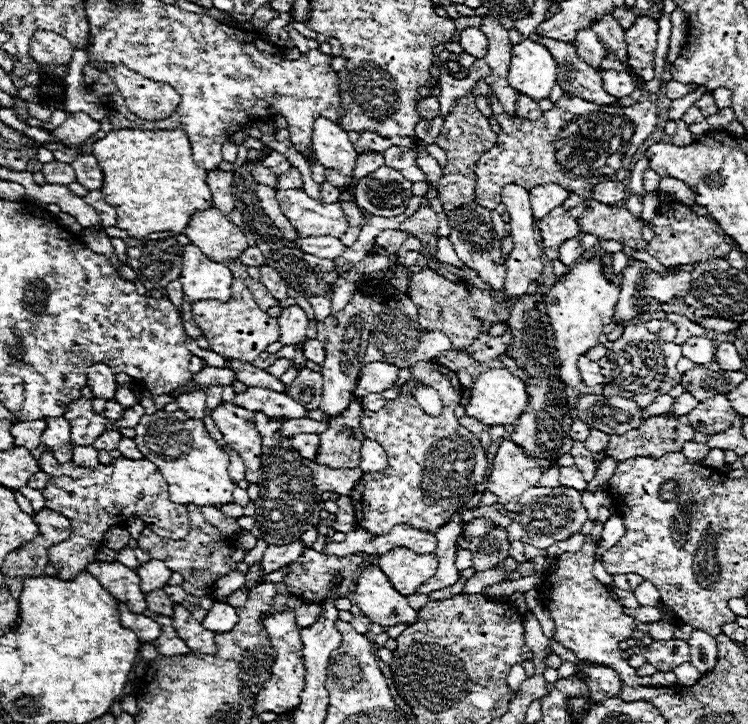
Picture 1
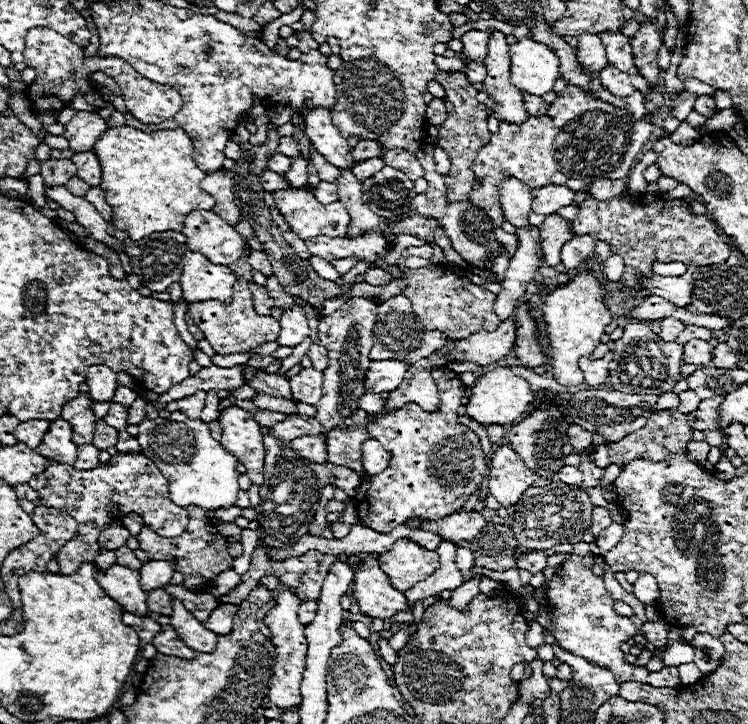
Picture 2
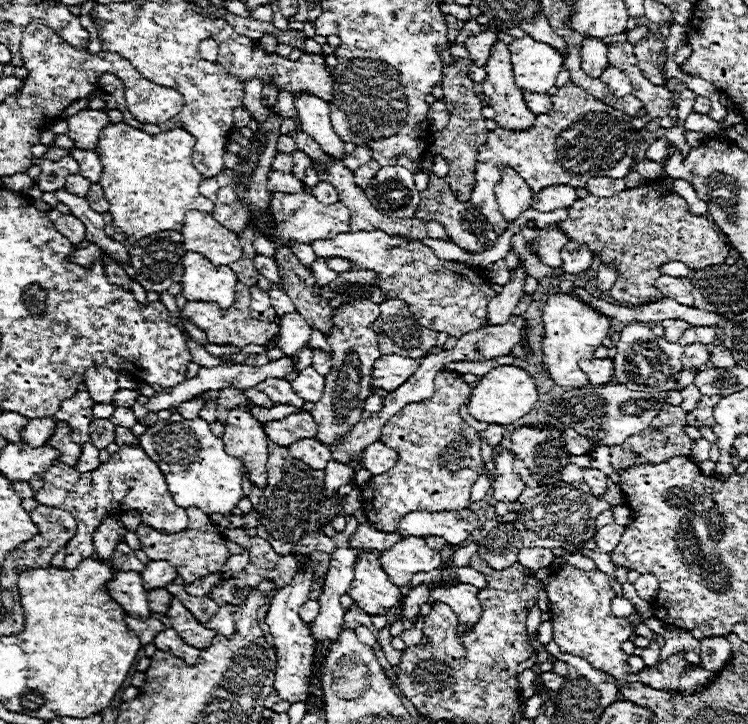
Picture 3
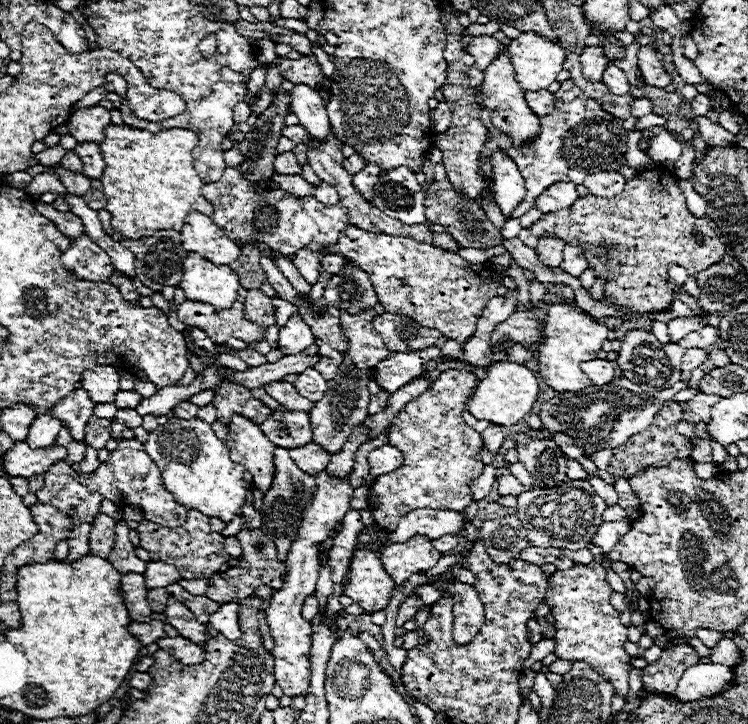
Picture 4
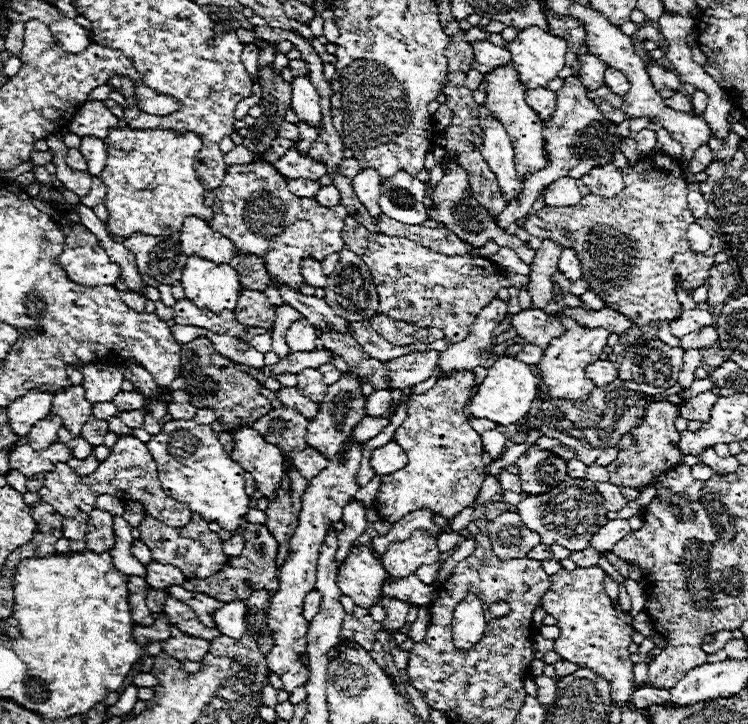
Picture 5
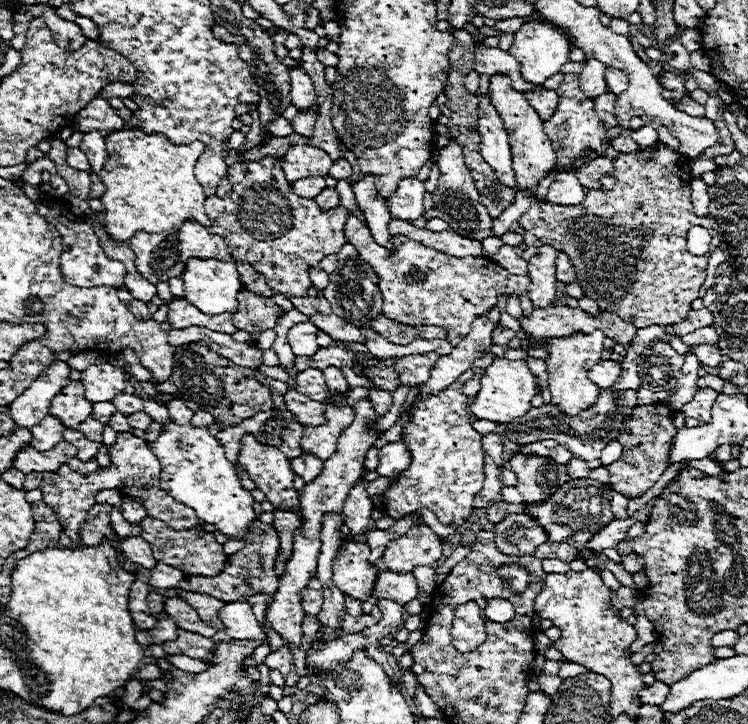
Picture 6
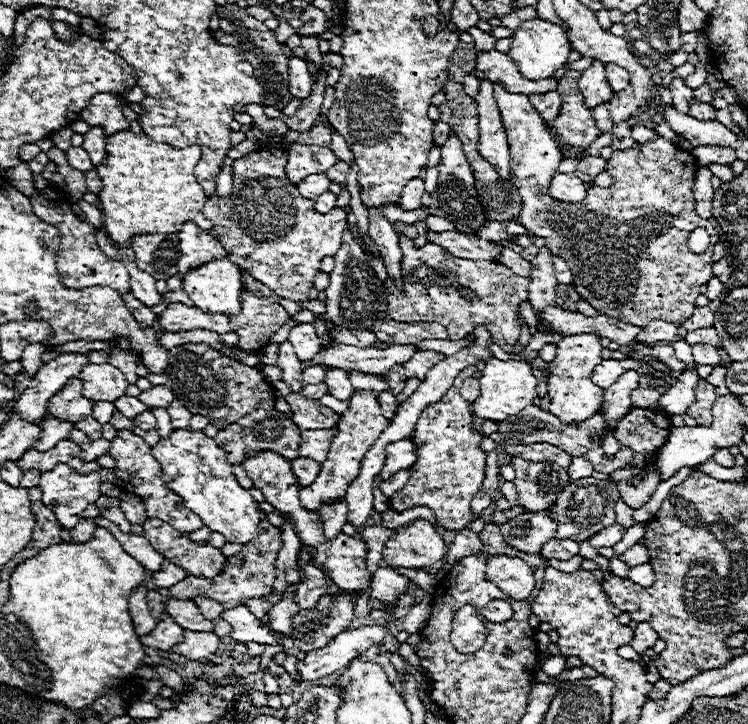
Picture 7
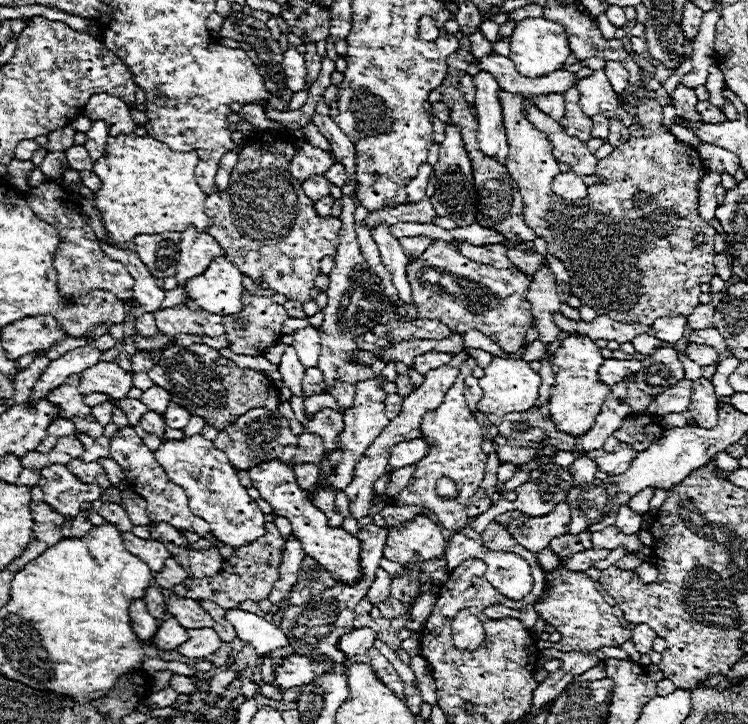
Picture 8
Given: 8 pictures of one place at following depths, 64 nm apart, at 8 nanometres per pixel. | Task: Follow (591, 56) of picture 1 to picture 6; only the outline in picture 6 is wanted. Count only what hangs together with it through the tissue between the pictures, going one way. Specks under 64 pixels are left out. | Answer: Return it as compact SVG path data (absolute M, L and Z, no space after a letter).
M596 58L586 60L586 66L580 72L580 86L586 94L586 98L594 100L596 96L608 92L608 84L604 80L604 70L606 70L606 64L602 64L600 60L596 60Z

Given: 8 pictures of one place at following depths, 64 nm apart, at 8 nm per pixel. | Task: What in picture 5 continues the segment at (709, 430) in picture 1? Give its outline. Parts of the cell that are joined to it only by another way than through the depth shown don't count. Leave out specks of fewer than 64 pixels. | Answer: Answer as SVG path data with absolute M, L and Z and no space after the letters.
M702 392L690 400L686 400L684 404L680 404L680 416L686 420L700 420L706 422L710 420L710 410L714 406L714 402L718 400L718 396L714 392Z

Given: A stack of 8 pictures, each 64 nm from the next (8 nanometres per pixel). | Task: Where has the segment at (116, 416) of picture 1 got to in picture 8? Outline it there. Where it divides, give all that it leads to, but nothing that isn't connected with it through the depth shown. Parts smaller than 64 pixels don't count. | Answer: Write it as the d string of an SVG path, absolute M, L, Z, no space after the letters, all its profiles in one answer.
M146 412L146 414L142 416L142 420L140 420L140 426L142 426L146 432L158 436L160 440L166 440L166 438L164 438L166 426L164 426L164 420L162 420L160 414L156 414L156 412Z

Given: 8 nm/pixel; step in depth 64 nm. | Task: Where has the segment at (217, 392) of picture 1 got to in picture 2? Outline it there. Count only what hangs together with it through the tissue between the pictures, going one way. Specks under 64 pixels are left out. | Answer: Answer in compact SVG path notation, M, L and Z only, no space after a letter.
M208 392L206 396L206 406L202 410L202 416L200 416L204 422L214 422L218 418L218 396L216 392Z

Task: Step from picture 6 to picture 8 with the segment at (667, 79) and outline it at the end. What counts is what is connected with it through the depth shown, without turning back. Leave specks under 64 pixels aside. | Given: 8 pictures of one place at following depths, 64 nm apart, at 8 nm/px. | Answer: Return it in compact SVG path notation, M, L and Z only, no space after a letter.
M676 86L676 90L672 92L672 100L674 100L674 108L676 108L676 116L682 116L686 120L692 120L692 122L704 122L702 116L698 114L696 110L696 104L698 104L698 98L694 94L692 88L686 88L686 86Z

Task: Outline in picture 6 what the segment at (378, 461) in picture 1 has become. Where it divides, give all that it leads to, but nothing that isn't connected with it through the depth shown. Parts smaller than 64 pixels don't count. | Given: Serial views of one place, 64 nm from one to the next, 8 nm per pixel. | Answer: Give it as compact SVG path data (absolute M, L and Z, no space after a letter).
M402 440L386 444L378 454L380 454L378 474L386 476L386 478L392 478L394 474L404 472L410 466L410 462L412 462L410 450L408 450L406 442L402 442Z

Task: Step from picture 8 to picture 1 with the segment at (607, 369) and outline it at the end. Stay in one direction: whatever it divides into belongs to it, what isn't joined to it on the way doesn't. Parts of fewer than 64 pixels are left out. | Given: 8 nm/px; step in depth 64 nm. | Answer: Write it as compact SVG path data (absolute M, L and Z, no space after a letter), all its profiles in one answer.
M586 356L578 358L578 370L580 370L580 374L582 374L582 382L584 382L586 386L598 386L598 384L604 382L600 364L588 360Z

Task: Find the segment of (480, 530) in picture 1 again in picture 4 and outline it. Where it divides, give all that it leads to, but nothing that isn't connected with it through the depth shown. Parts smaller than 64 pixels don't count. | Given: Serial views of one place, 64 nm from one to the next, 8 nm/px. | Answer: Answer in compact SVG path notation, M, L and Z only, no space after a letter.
M430 508L414 510L402 516L400 524L396 526L394 532L388 534L388 540L382 544L382 548L392 542L406 542L414 534L426 534L428 538L440 538L444 534L454 534L462 530L464 526L466 526L464 516L460 512L448 512L448 510L442 512L442 510L430 510Z

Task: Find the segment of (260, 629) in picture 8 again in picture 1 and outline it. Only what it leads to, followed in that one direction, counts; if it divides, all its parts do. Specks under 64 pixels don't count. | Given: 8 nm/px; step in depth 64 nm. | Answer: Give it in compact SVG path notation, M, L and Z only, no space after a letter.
M214 602L214 608L210 608L210 612L206 614L206 618L202 620L202 624L208 630L214 632L230 632L234 628L234 624L238 622L238 614L236 608L226 604L226 602Z

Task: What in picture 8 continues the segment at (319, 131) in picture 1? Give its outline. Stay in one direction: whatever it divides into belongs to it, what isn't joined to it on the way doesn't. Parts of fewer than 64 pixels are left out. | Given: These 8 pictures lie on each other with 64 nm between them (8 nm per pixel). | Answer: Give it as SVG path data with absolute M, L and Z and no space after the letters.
M288 48L282 56L284 56L282 68L284 68L284 76L286 76L286 86L290 86L290 90L294 90L294 92L304 90L304 78L306 78L304 56L296 48Z

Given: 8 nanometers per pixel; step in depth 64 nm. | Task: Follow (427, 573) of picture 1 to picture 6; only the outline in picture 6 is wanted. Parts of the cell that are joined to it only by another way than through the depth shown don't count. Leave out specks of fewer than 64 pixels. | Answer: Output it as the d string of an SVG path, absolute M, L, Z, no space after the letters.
M412 526L404 536L390 540L382 562L398 574L412 572L416 566L432 566L442 558L442 538L430 526Z

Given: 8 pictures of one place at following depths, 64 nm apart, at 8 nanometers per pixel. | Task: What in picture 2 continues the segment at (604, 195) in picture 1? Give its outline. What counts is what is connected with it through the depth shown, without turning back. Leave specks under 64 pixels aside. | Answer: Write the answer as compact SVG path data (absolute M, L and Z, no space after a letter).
M608 178L594 180L588 186L588 194L598 200L610 200L614 196L626 194L626 184L624 184L624 180L608 180Z

